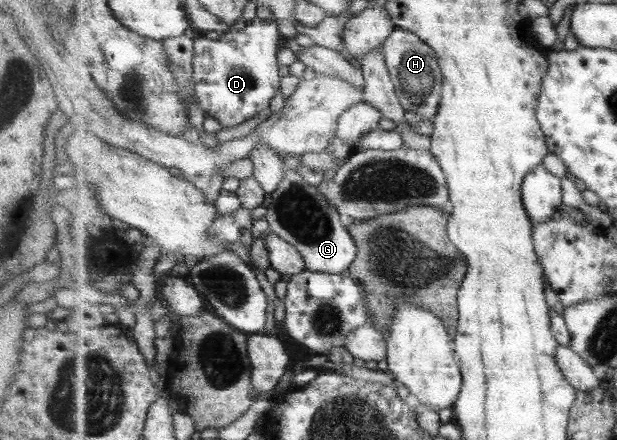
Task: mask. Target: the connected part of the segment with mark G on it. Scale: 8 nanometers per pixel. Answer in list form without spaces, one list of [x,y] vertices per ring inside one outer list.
[[[288,170],[270,199],[263,226],[296,247],[304,256],[308,270],[331,274],[348,272],[357,256],[355,239],[343,224],[340,212],[320,193],[319,186],[310,186],[302,175]]]

